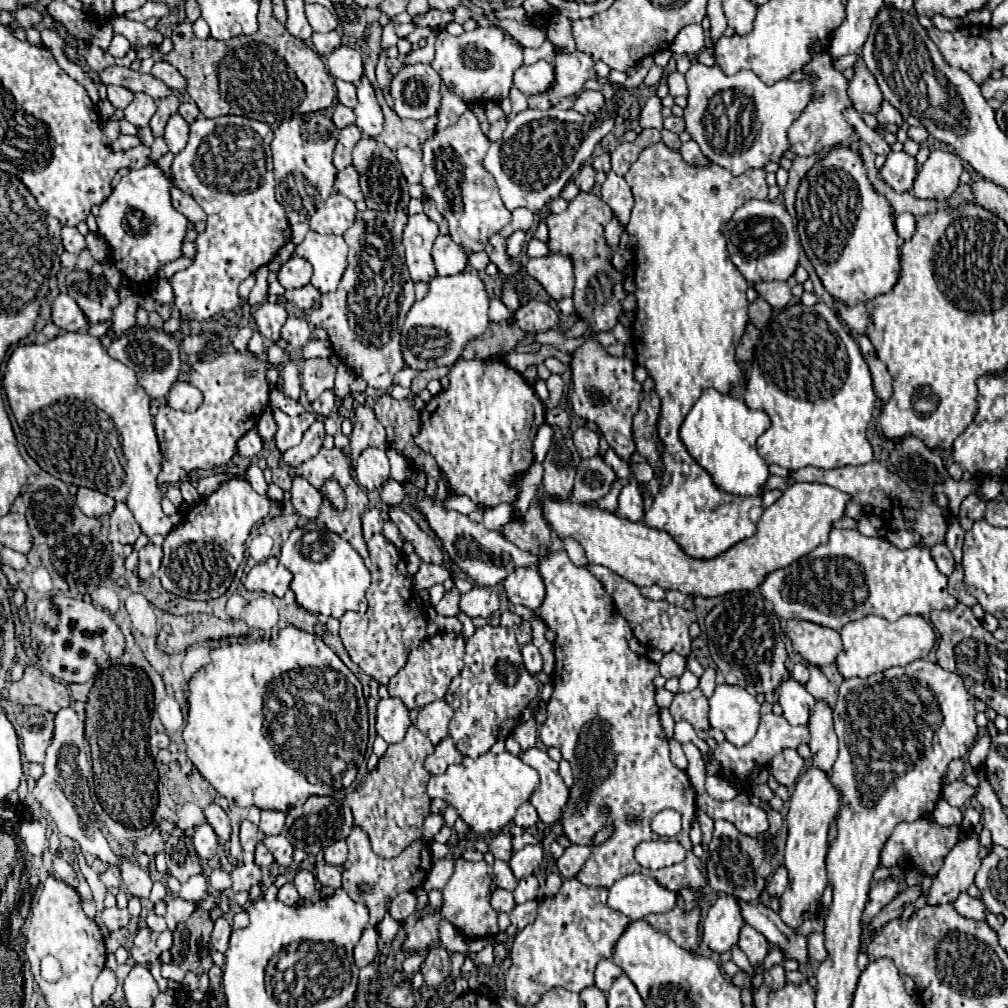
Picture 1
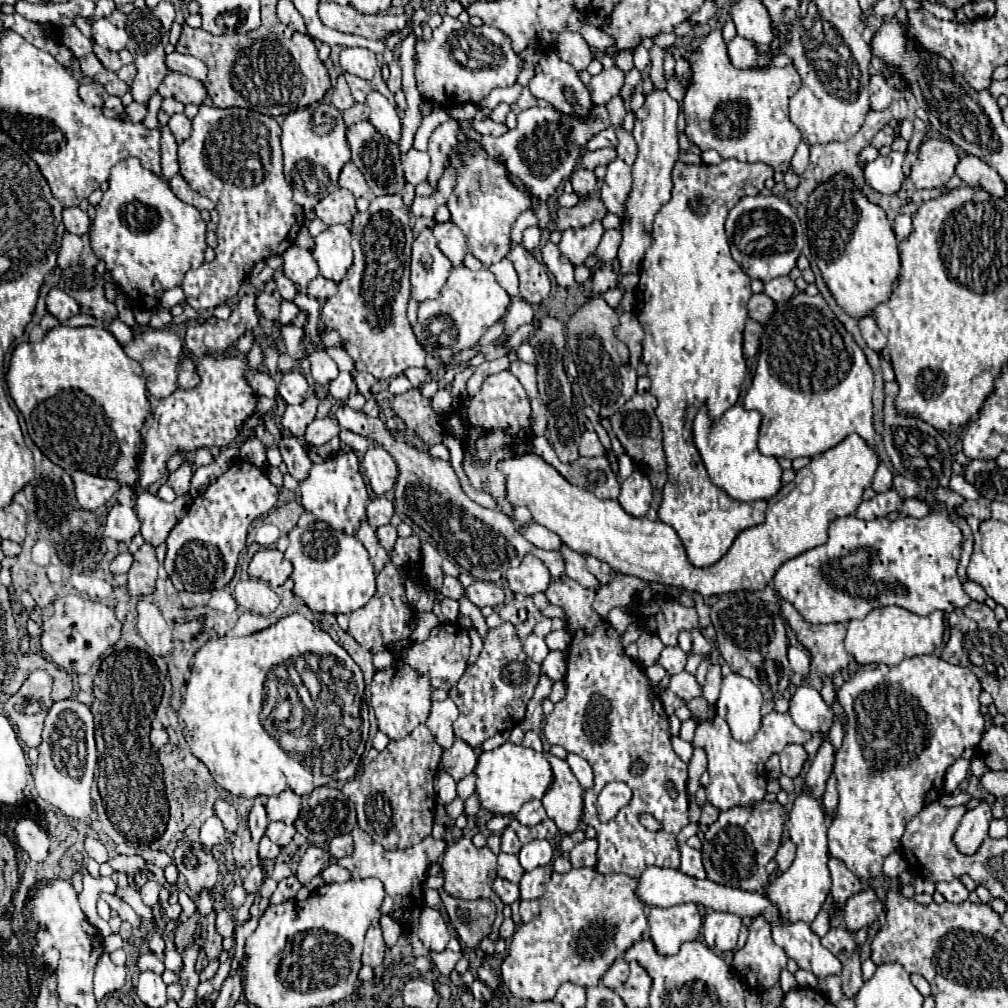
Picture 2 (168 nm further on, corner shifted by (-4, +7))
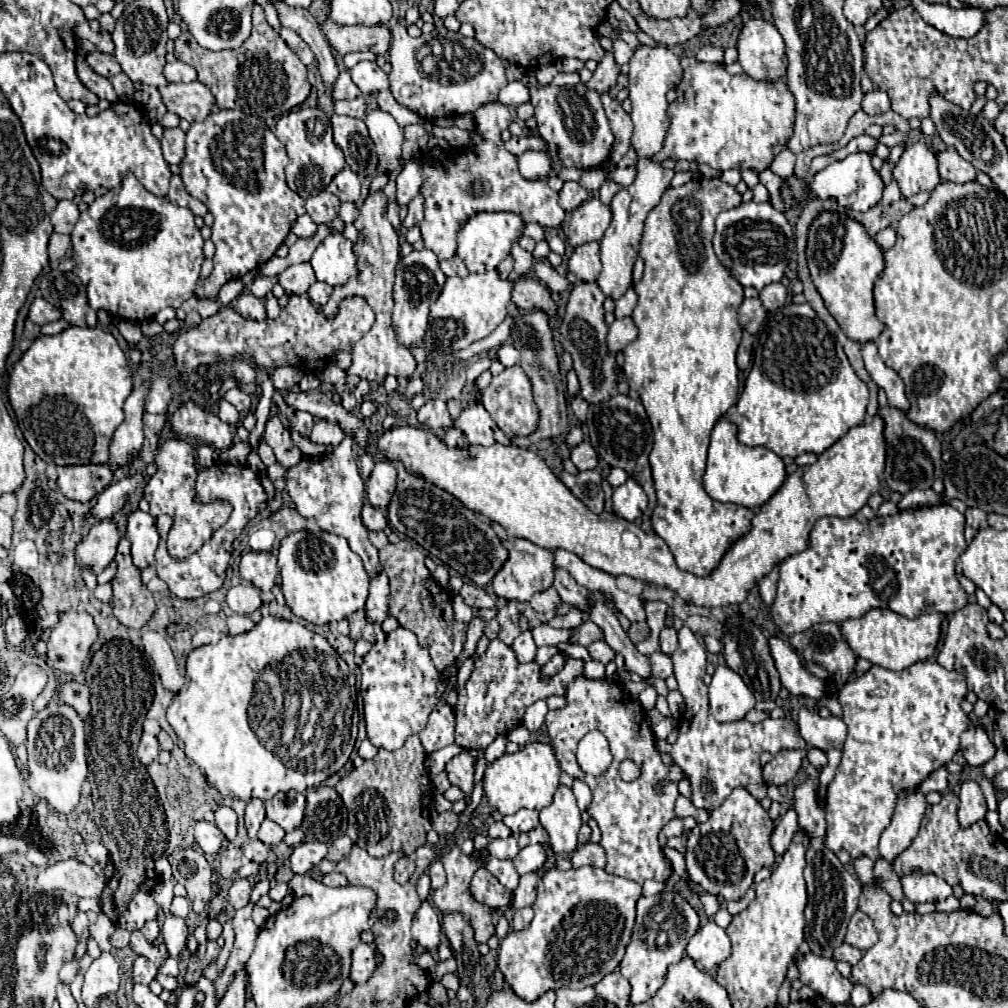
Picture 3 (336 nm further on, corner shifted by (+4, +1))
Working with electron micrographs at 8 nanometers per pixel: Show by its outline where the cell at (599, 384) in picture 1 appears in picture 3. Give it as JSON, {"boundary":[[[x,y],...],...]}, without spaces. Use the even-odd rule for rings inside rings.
{"boundary":[[[582,281],[574,285],[568,305],[566,305],[566,315],[558,329],[562,347],[574,359],[574,369],[580,379],[580,393],[588,403],[608,401],[612,393],[616,391],[616,359],[606,349],[608,325],[604,323],[604,309],[602,309],[604,299],[606,295],[602,293],[596,281],[594,283]]]}

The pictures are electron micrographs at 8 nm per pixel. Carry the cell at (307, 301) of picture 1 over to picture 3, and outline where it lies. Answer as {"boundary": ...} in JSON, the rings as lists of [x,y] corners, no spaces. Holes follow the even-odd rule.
{"boundary":[[[316,281],[312,287],[310,287],[310,291],[308,291],[308,295],[310,295],[310,299],[316,303],[316,305],[324,305],[328,299],[330,299],[330,295],[332,295],[332,285],[328,285],[328,283],[320,283],[320,281]]]}

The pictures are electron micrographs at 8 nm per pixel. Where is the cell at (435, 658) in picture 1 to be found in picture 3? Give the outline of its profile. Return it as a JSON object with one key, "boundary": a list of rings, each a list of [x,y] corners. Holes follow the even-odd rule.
{"boundary":[[[402,539],[396,545],[380,549],[380,563],[390,577],[390,615],[400,623],[400,627],[416,633],[418,641],[428,647],[438,673],[442,673],[444,667],[460,655],[468,625],[454,619],[452,595],[434,581],[432,573],[424,565],[424,559],[426,555],[422,547],[412,539]]]}

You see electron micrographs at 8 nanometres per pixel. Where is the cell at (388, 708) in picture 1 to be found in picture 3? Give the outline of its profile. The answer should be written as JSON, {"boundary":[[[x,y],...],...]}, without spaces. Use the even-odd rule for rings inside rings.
{"boundary":[[[404,627],[390,631],[384,641],[372,645],[360,665],[362,683],[360,695],[364,699],[364,723],[372,745],[378,749],[400,749],[408,735],[420,733],[426,727],[430,711],[436,707],[438,673],[432,665],[428,649],[424,649],[416,635]]]}

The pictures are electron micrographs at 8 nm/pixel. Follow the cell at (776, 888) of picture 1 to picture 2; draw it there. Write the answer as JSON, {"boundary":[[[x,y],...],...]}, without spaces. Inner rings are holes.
{"boundary":[[[788,839],[788,841],[784,841],[782,845],[780,845],[780,849],[778,849],[778,853],[776,853],[776,863],[778,863],[778,869],[780,871],[786,871],[790,865],[792,865],[792,861],[794,861],[794,853],[796,853],[796,847],[794,847],[794,843]]]}

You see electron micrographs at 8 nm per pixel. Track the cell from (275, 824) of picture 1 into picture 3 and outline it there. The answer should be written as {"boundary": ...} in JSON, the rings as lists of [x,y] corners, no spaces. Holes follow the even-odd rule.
{"boundary":[[[296,791],[276,793],[270,801],[266,801],[266,817],[278,823],[284,831],[294,831],[300,827],[304,817],[306,797]]]}

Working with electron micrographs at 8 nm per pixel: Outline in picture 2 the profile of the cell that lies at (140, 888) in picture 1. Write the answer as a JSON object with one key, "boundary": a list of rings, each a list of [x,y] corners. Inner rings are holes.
{"boundary":[[[148,881],[148,883],[144,883],[144,887],[140,889],[142,901],[144,901],[148,907],[156,905],[156,903],[158,903],[158,891],[160,891],[160,883],[156,883],[156,881]]]}

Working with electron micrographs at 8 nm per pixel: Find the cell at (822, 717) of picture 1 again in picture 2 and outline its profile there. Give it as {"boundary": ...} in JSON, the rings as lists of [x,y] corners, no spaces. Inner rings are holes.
{"boundary":[[[822,733],[822,745],[810,765],[808,775],[806,775],[806,787],[816,797],[822,797],[822,793],[826,789],[826,781],[834,767],[834,755],[836,755],[836,747],[830,743],[828,733]]]}

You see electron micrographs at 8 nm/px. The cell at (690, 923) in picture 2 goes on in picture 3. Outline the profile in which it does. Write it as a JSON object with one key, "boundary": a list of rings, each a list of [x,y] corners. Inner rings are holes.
{"boundary":[[[668,891],[652,897],[642,895],[638,899],[636,925],[632,929],[632,937],[626,947],[624,959],[620,961],[620,973],[632,985],[630,1001],[634,1005],[648,1001],[664,985],[668,965],[674,965],[684,957],[686,945],[690,937],[696,933],[698,925],[700,925],[698,913],[678,891]]]}

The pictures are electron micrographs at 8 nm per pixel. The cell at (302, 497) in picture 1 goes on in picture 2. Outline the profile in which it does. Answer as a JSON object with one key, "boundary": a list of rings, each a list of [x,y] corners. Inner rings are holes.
{"boundary":[[[282,437],[278,449],[284,463],[288,465],[288,473],[298,481],[304,479],[304,475],[308,475],[308,467],[312,467],[306,447],[296,437]]]}

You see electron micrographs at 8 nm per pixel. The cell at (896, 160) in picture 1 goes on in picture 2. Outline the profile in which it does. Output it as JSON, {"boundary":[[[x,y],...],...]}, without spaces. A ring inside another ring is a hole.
{"boundary":[[[890,151],[890,155],[880,155],[876,161],[864,165],[864,175],[870,187],[874,187],[880,193],[896,193],[902,187],[904,181],[904,155],[900,151]]]}

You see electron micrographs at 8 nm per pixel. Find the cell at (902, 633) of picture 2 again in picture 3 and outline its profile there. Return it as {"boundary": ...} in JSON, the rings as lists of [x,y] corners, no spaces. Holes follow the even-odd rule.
{"boundary":[[[870,609],[866,615],[858,619],[846,619],[840,627],[844,639],[858,657],[868,659],[870,663],[880,665],[884,669],[902,671],[912,663],[924,661],[934,655],[940,639],[942,621],[942,613],[922,613],[916,619],[908,619],[894,613],[892,609]]]}

